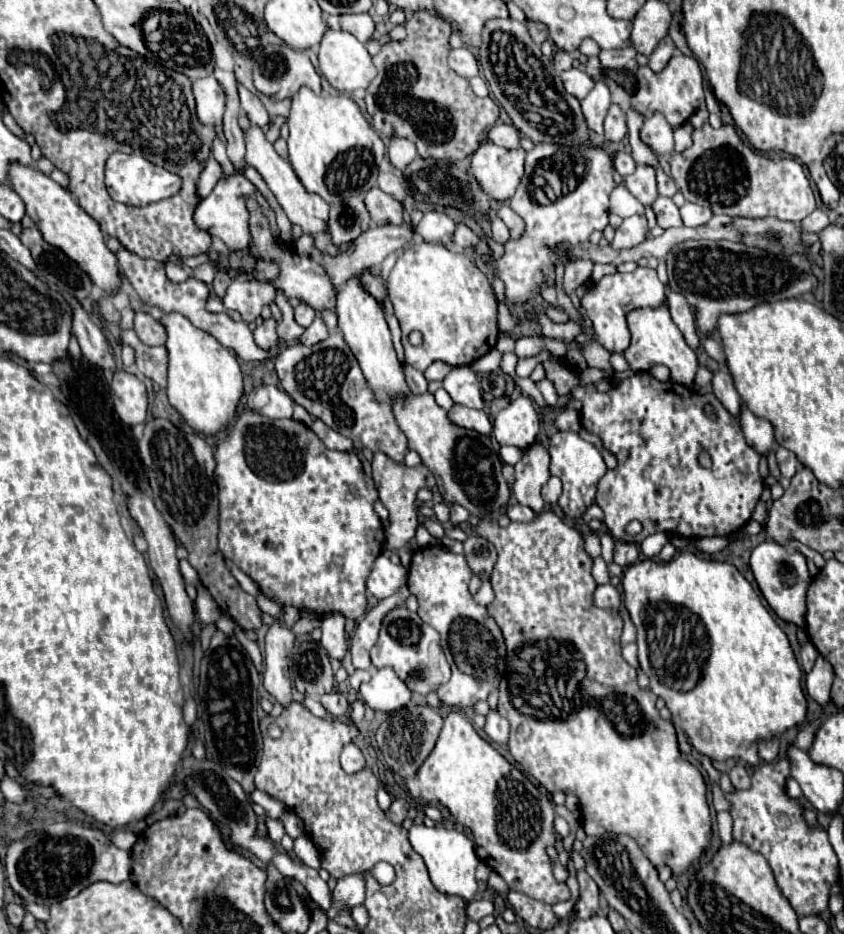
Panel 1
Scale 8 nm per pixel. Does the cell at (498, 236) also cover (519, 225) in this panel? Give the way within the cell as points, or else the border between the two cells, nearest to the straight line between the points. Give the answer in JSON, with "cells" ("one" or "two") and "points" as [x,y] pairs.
{"cells":"two","points":[[494,216],[501,218],[501,220],[503,220],[503,222],[507,225],[507,228],[510,230],[510,239]]}

